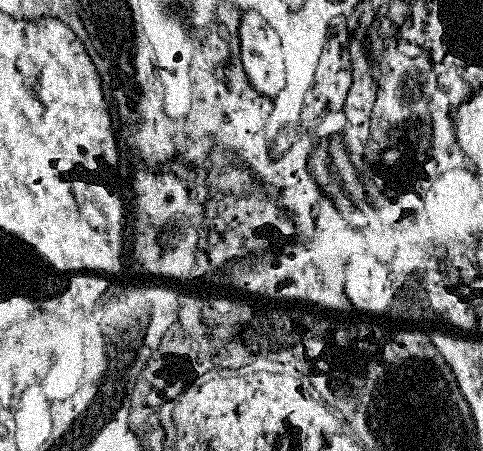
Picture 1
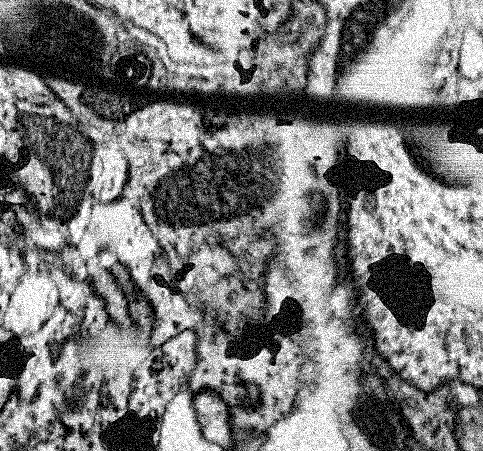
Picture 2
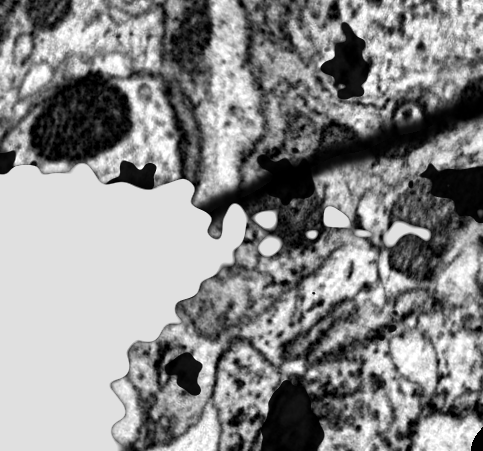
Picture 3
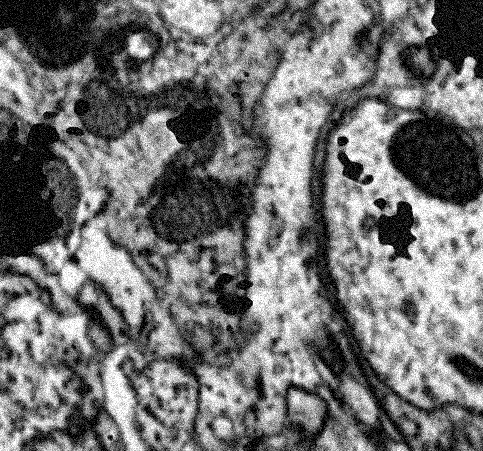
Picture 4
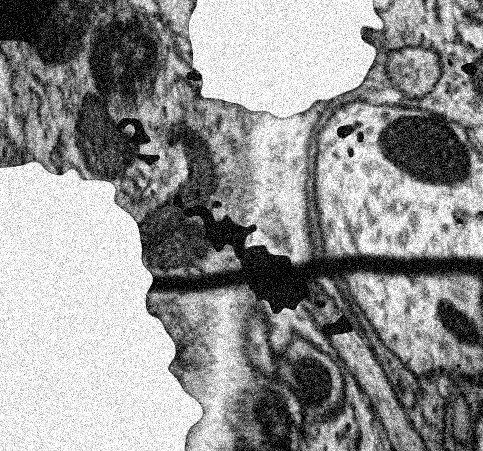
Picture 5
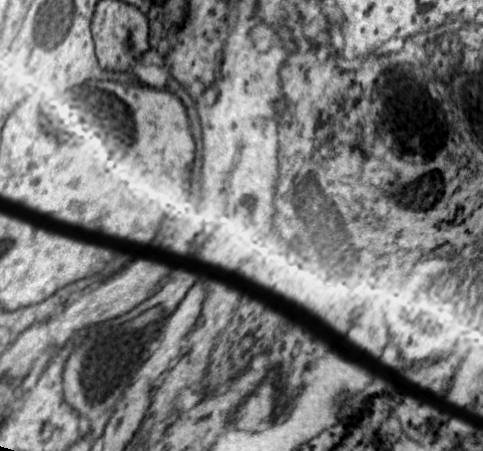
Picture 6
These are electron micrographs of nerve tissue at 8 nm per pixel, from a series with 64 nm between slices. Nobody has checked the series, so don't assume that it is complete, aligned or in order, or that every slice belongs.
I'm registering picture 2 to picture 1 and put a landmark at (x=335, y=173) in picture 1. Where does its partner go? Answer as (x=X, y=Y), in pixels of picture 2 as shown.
(x=142, y=303)

